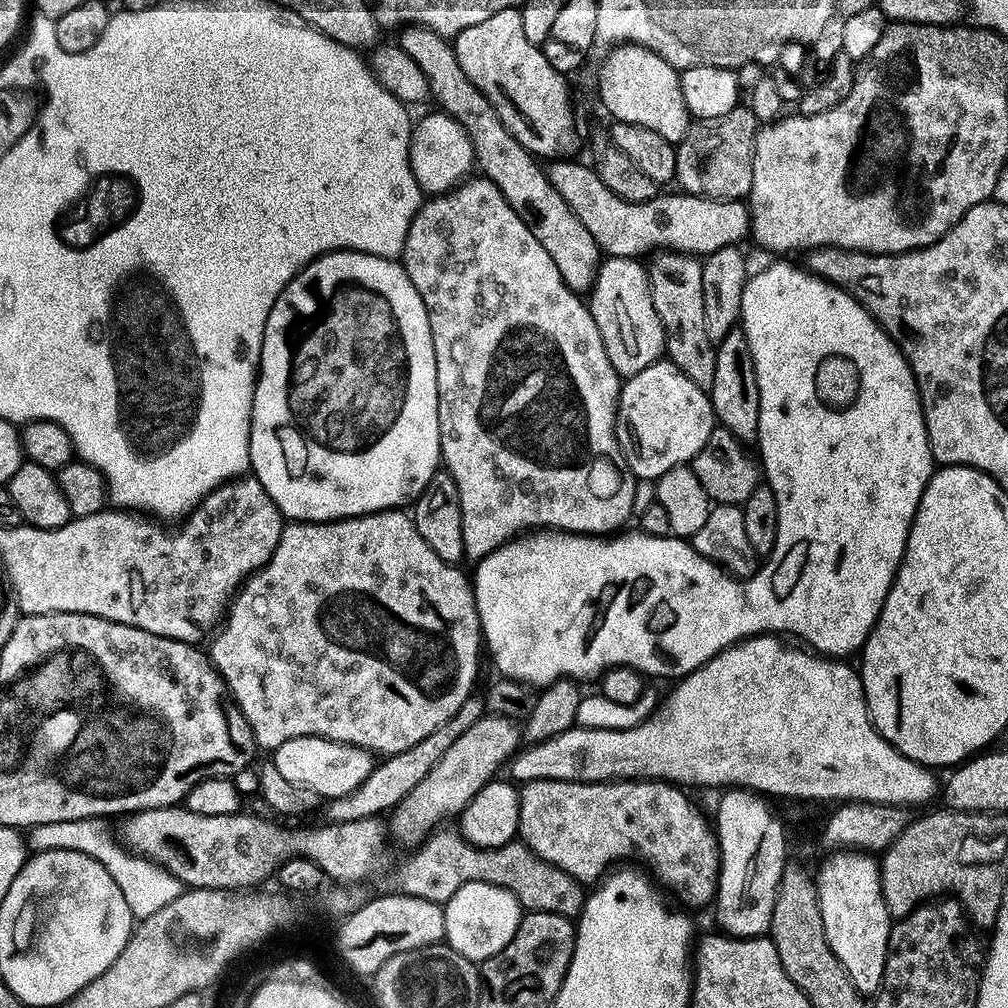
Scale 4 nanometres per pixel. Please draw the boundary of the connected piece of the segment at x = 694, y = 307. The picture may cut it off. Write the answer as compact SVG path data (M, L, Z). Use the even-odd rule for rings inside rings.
M667 250L657 251L651 260L652 264L647 265L650 298L664 327L667 359L678 366L678 370L682 370L682 374L686 374L694 386L711 393L717 345L706 330L706 301L702 299L703 263L697 257Z

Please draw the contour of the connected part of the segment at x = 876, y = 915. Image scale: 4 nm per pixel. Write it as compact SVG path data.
M840 850L828 858L829 860L821 866L820 873L815 873L814 876L818 902L822 910L822 926L826 930L826 942L830 942L830 950L834 950L838 962L844 967L844 973L848 975L857 992L875 994L879 992L880 983L884 980L888 936L892 933L894 923L894 917L888 912L882 894L879 863L871 855L859 850Z

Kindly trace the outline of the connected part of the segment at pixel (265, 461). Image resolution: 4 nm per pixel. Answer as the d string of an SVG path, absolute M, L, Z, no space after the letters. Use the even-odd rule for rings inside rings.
M328 252L309 264L286 285L266 318L262 338L260 366L252 403L250 450L248 462L251 475L274 498L278 510L292 522L322 524L326 520L347 520L349 516L365 516L368 512L399 509L415 501L442 464L440 431L438 430L438 378L430 318L422 302L422 294L414 290L414 282L406 274L403 263L387 256L371 256L365 252Z

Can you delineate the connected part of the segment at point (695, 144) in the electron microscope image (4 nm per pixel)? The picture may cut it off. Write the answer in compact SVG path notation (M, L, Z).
M737 106L730 114L689 123L686 134L676 144L676 179L689 196L704 196L707 200L744 200L752 193L754 182L754 142L758 121L748 106Z

